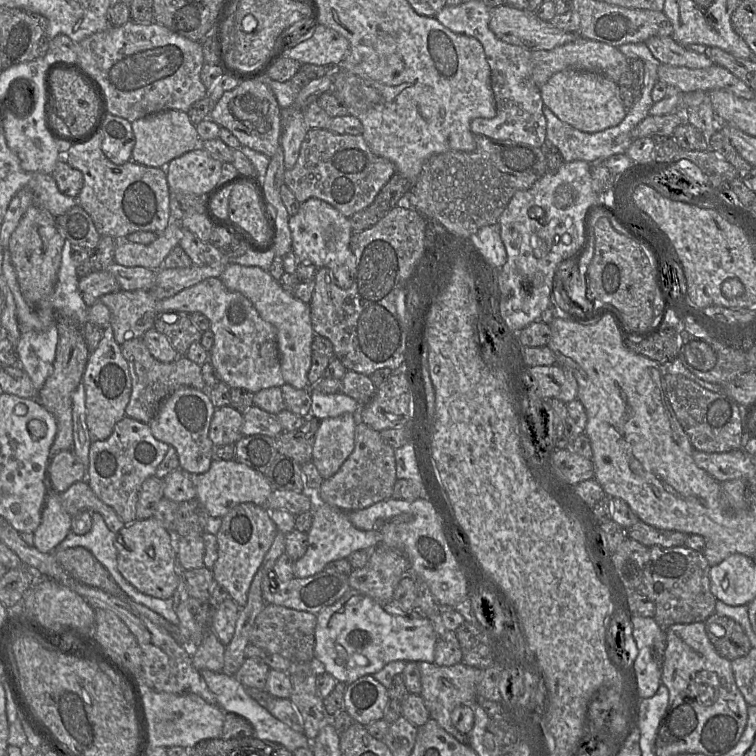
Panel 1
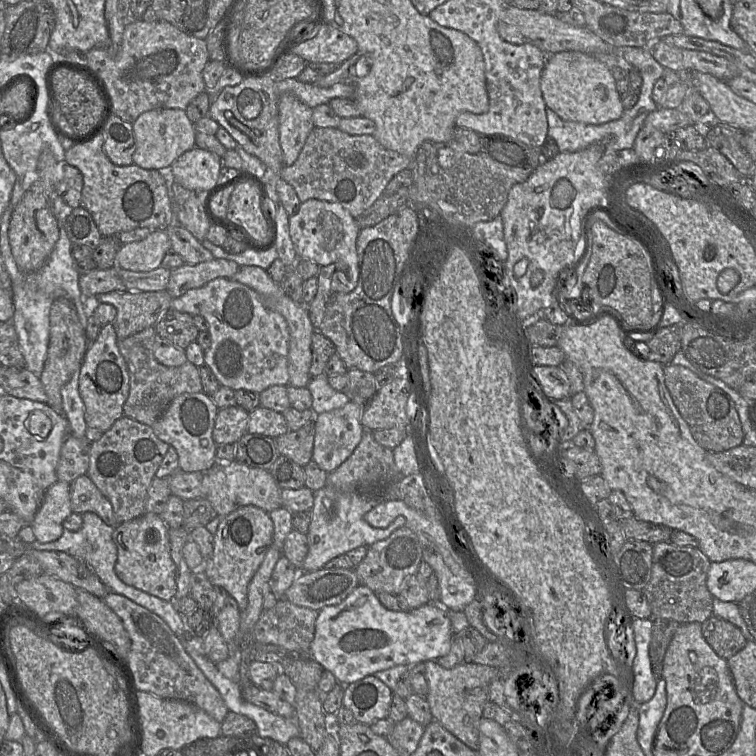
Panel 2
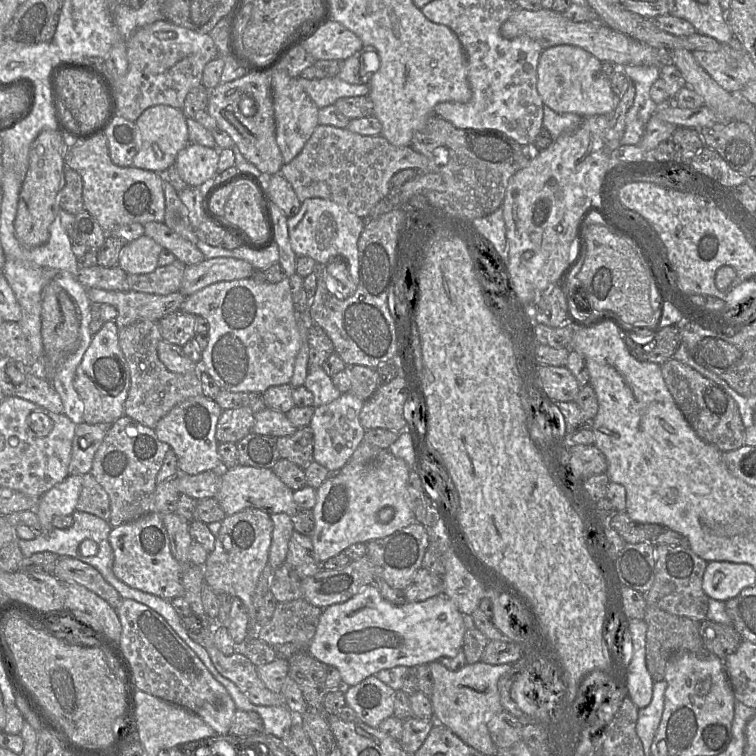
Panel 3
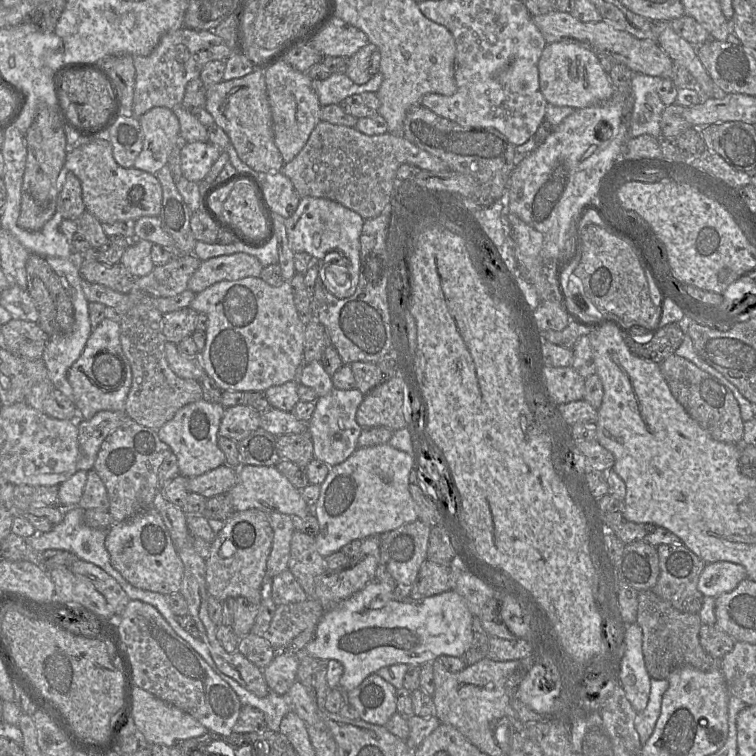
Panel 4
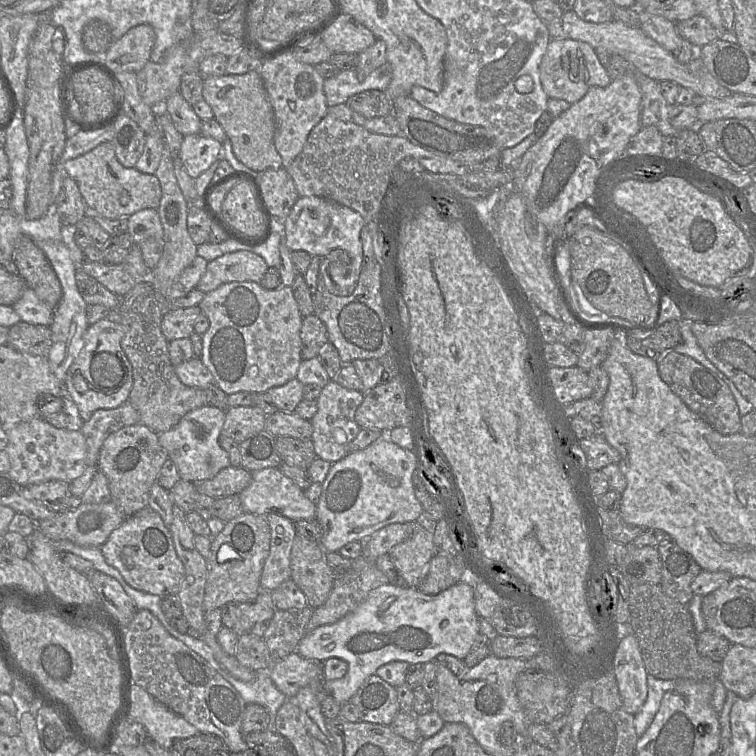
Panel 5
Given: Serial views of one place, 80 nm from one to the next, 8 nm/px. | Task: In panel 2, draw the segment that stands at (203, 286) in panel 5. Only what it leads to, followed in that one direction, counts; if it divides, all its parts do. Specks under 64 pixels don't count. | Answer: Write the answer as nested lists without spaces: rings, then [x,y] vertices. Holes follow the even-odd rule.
[[[213,258],[198,264],[183,264],[172,269],[166,291],[173,297],[179,297],[188,290],[199,288],[216,278],[231,278],[239,265],[226,259]]]

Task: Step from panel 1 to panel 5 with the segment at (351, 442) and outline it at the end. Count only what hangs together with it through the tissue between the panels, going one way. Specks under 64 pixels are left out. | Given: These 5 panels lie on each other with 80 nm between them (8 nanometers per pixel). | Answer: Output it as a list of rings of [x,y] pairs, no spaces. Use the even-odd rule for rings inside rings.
[[[333,379],[322,388],[317,398],[317,412],[310,419],[313,427],[311,439],[317,457],[335,463],[350,453],[349,443],[361,429],[355,421],[355,412],[363,399],[363,392],[347,389]]]

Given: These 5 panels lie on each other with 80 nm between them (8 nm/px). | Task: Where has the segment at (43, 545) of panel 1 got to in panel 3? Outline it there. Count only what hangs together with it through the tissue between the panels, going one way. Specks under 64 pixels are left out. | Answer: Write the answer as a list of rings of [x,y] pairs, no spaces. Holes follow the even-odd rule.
[[[69,475],[39,499],[34,511],[40,522],[40,534],[48,534],[53,530],[52,520],[55,516],[72,515],[76,510],[82,477],[83,475]]]

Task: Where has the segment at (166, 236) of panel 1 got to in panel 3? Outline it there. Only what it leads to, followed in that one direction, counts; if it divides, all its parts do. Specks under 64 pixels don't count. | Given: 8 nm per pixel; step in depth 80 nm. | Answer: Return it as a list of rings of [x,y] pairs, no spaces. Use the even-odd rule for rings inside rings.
[[[142,235],[123,246],[118,266],[127,274],[150,273],[158,267],[158,257],[162,249],[152,238]]]

